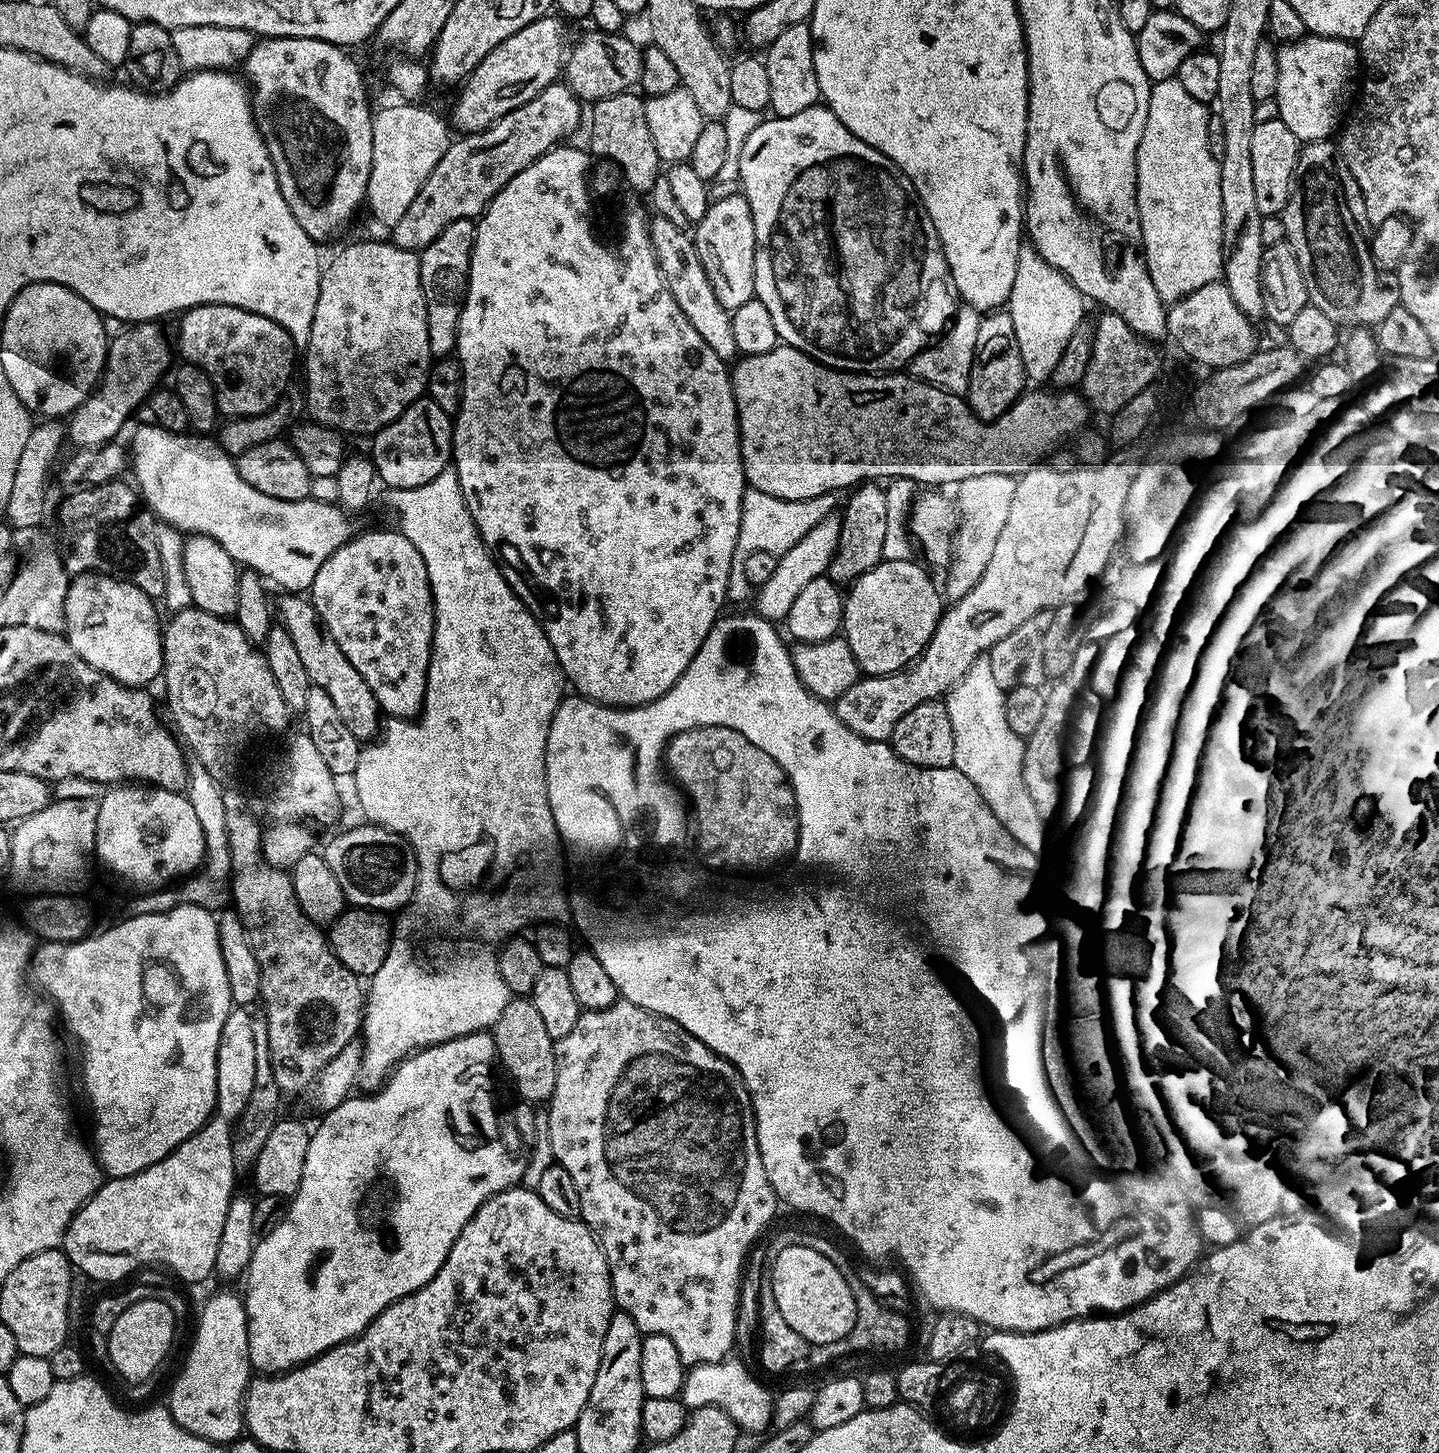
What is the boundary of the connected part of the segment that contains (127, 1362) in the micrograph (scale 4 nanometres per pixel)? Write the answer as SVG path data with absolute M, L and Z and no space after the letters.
M153 1298L134 1302L130 1310L118 1314L118 1322L106 1334L108 1340L108 1360L116 1367L116 1372L132 1384L148 1380L160 1368L160 1363L168 1356L172 1348L172 1339L176 1336L178 1321L176 1313L168 1305L167 1299Z

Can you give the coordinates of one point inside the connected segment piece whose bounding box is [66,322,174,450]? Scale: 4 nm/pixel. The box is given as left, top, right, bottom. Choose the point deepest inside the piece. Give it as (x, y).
(137, 358)

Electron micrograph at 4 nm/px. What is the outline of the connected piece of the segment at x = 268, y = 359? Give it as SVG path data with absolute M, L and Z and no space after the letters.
M198 304L195 308L187 309L179 320L176 340L174 336L175 351L179 355L181 352L187 363L197 364L212 379L216 391L216 406L221 417L264 415L285 395L288 379L291 378L292 371L298 368L298 351L292 341L292 333L283 324L257 312L247 312L244 308L235 308L229 304Z

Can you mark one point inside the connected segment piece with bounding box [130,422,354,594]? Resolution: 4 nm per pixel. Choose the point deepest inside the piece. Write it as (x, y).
(188, 481)

